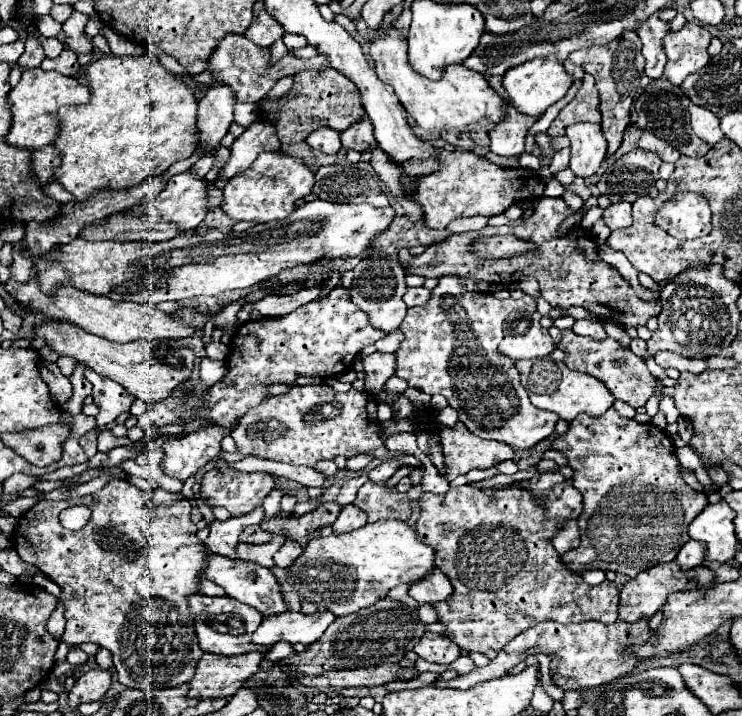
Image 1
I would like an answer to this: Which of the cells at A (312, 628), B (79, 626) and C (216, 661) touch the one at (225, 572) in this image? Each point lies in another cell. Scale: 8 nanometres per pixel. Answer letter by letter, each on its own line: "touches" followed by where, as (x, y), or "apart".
A: touches (275, 613)
B: touches (204, 564)
C: apart

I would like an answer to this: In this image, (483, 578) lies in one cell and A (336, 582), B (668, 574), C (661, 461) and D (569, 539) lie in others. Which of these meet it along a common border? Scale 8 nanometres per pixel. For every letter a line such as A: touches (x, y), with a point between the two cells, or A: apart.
A: touches (426, 544)
B: touches (618, 604)
C: touches (581, 496)
D: touches (553, 545)

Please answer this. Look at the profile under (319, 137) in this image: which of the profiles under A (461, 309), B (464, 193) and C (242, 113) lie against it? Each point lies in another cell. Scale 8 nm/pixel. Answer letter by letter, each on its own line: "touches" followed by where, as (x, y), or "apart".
A: apart
B: apart
C: apart

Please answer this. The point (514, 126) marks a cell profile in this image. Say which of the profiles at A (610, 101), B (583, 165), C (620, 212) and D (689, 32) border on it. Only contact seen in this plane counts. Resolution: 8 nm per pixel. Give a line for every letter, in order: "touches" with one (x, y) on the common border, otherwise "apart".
A: apart
B: apart
C: apart
D: apart

